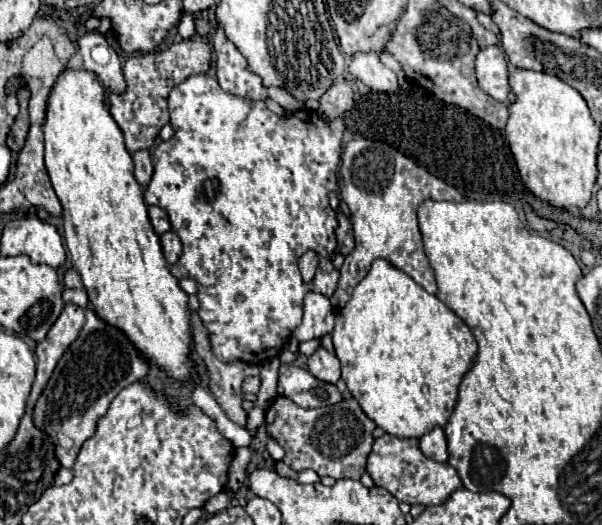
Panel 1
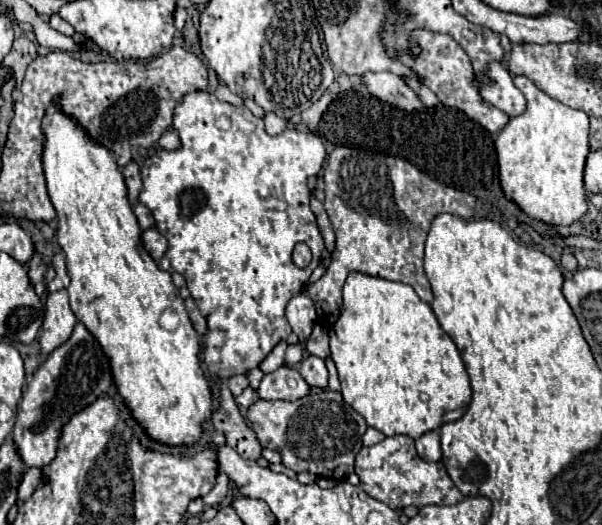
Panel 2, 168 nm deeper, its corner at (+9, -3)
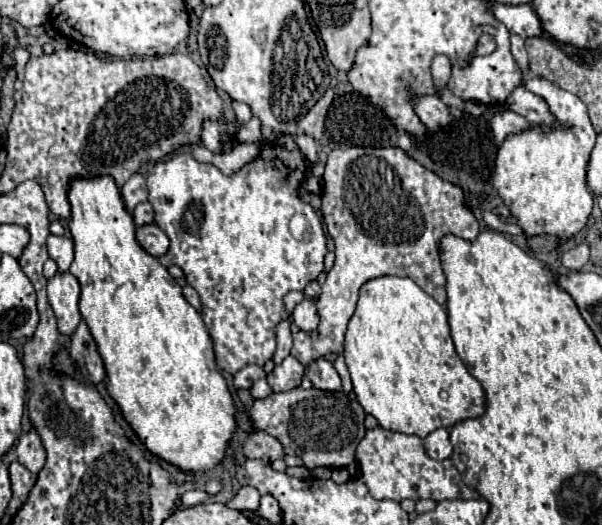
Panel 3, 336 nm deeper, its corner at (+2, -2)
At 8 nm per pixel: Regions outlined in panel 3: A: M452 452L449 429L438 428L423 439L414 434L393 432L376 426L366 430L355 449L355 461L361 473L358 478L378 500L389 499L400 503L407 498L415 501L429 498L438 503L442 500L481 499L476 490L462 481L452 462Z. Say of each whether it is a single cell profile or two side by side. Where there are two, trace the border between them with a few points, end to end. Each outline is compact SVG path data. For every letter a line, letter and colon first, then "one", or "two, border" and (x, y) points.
A: two, border (423, 439), (423, 447), (433, 459), (450, 458)

